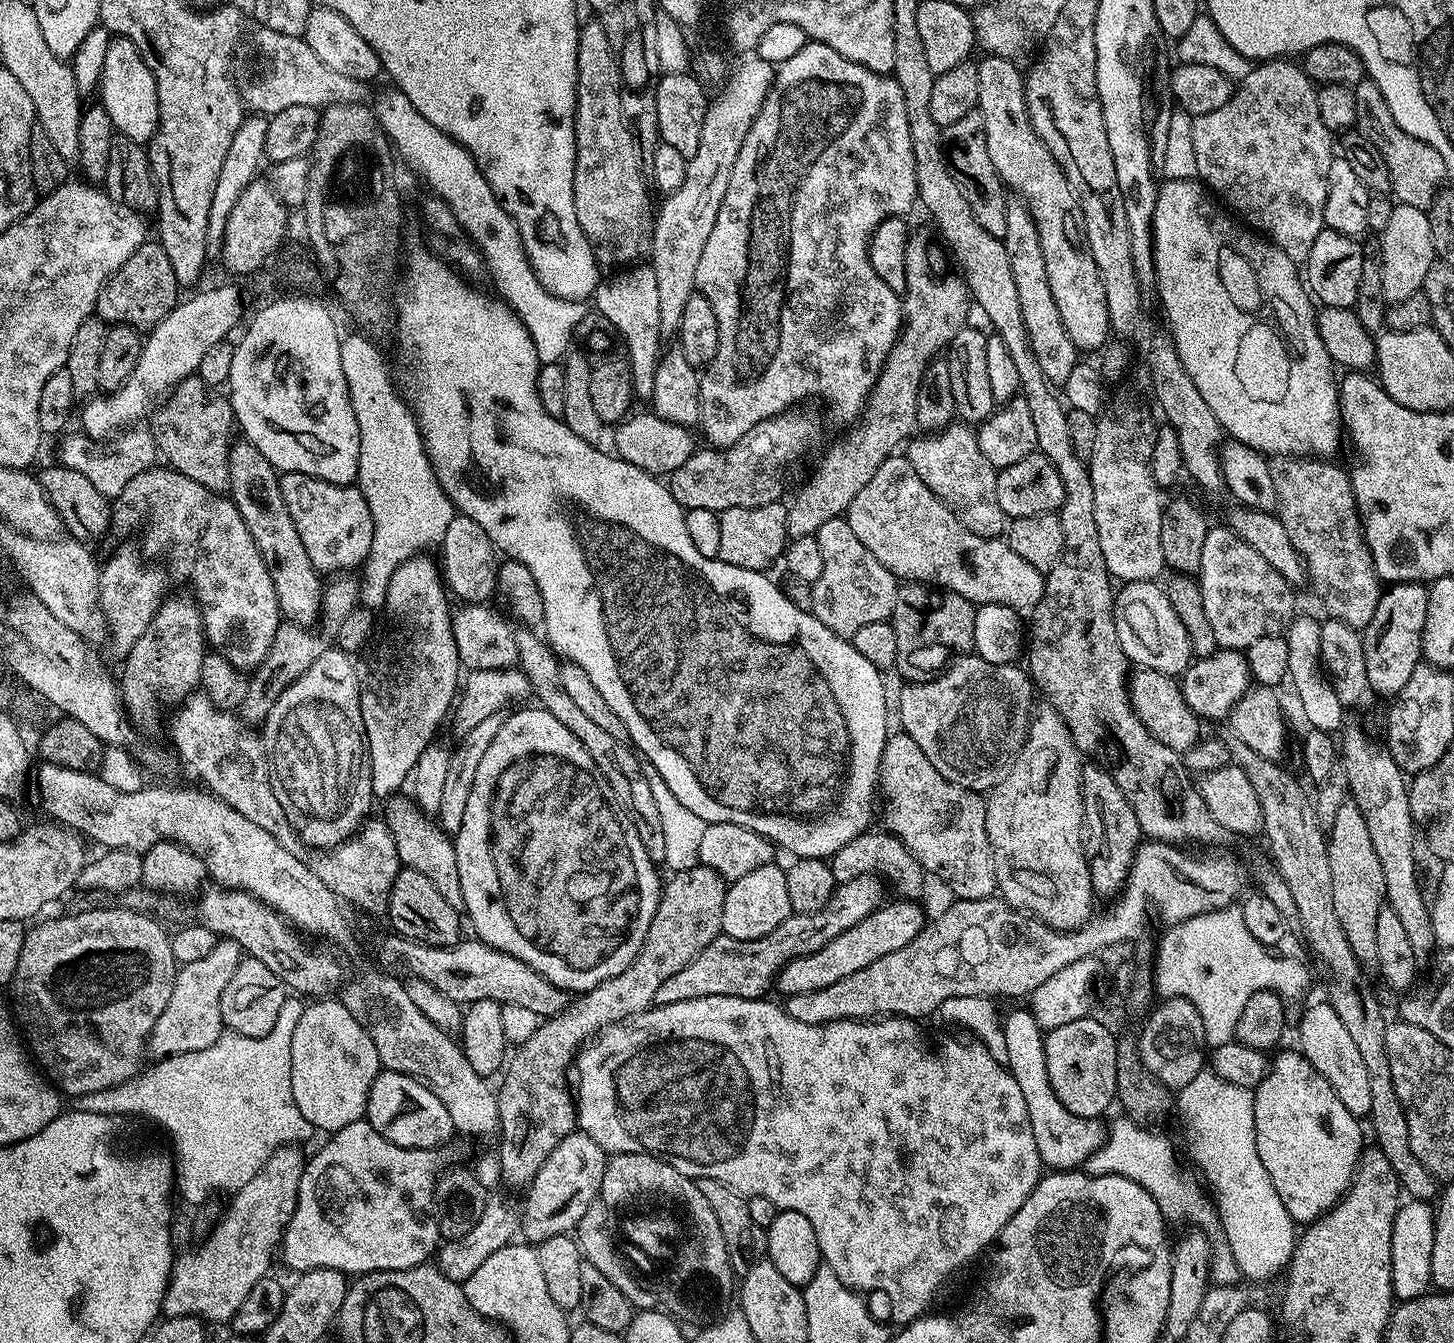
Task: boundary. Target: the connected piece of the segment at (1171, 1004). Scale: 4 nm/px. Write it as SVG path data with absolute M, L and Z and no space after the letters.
M1169 996L1161 999L1159 1003L1156 1009L1153 1007L1147 1013L1148 1021L1140 1034L1138 1033L1141 1060L1158 1083L1171 1090L1179 1090L1206 1068L1202 1014L1198 1014L1198 1010L1194 1010L1194 1005L1186 1002L1186 998Z

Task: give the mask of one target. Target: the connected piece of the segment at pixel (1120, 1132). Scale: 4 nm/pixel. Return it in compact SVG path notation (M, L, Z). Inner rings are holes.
M1129 1118L1121 1119L1107 1125L1104 1143L1094 1154L1090 1154L1090 1158L1086 1158L1083 1171L1089 1176L1125 1176L1130 1178L1130 1182L1138 1182L1138 1186L1142 1186L1142 1190L1146 1190L1150 1198L1158 1202L1158 1210L1162 1210L1165 1221L1189 1220L1197 1229L1215 1229L1218 1224L1215 1207L1203 1187L1200 1189L1194 1181L1187 1180L1180 1173L1176 1152L1167 1138L1151 1132L1152 1128L1143 1123L1136 1123Z

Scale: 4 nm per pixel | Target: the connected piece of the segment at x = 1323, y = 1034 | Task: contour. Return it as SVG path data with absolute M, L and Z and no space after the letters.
M1327 1002L1312 1004L1300 1016L1300 1044L1299 1051L1311 1062L1314 1070L1330 1082L1330 1090L1338 1094L1338 1099L1350 1114L1357 1118L1364 1118L1372 1111L1370 1106L1370 1074L1366 1074L1366 1062L1362 1062L1360 1052L1350 1039L1350 1033L1342 1023L1342 1018L1334 1010L1334 1006Z

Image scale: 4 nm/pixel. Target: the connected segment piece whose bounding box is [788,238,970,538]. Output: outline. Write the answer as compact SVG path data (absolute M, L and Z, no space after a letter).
M916 238L909 239L906 250L906 286L902 293L904 305L904 327L900 336L894 342L890 354L884 359L882 370L874 382L872 391L868 393L868 401L864 411L851 425L852 428L841 440L832 444L832 449L820 460L820 465L812 472L812 477L796 492L796 497L788 504L788 535L791 538L806 538L815 536L816 532L826 522L843 517L848 511L850 502L854 502L854 494L874 478L878 466L886 462L889 456L897 451L896 448L905 443L913 435L916 428L916 411L918 410L918 386L928 363L937 359L947 349L954 334L966 326L966 310L970 303L968 285L963 275L948 272L948 260L945 249L936 244L923 244Z

